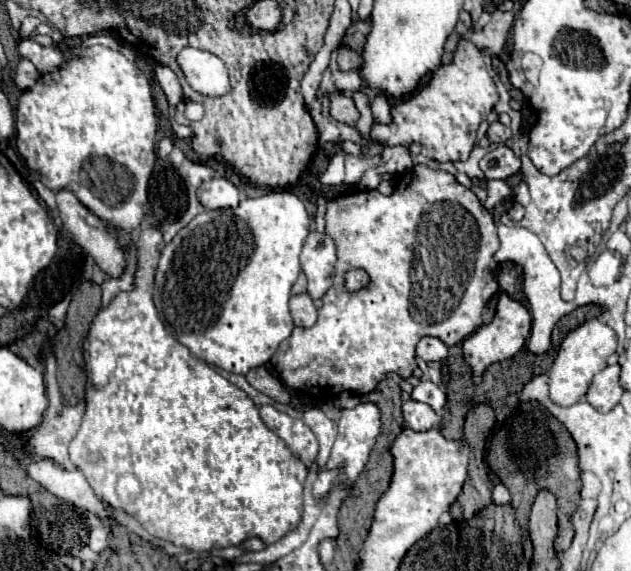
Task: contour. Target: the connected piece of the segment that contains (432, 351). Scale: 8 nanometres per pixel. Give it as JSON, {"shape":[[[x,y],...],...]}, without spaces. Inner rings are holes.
{"shape":[[[421,338],[417,344],[417,356],[425,362],[431,360],[443,360],[447,356],[447,346],[439,338]]]}

